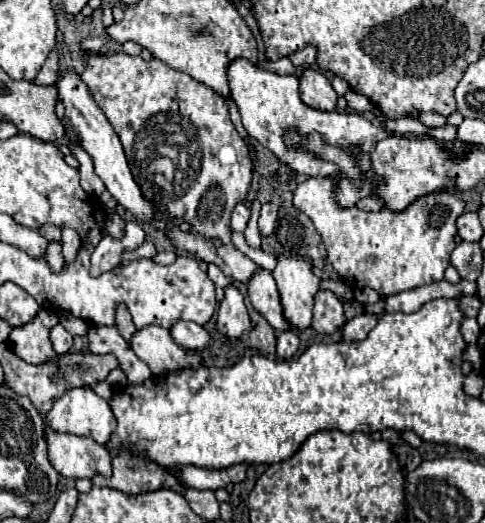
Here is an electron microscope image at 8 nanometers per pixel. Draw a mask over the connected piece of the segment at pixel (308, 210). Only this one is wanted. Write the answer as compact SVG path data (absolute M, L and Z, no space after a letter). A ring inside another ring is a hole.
M313 176L297 184L293 192L293 206L299 212L303 212L307 218L311 218L315 230L323 238L323 244L327 248L327 260L335 268L337 276L353 288L369 286L381 298L399 294L403 290L419 288L423 284L439 282L443 278L443 272L449 266L449 256L455 248L455 236L457 236L455 220L465 212L465 202L461 202L459 196L453 192L423 196L399 214L387 208L381 208L381 212L361 212L359 208L339 208L333 202L333 182L329 178L313 178Z

